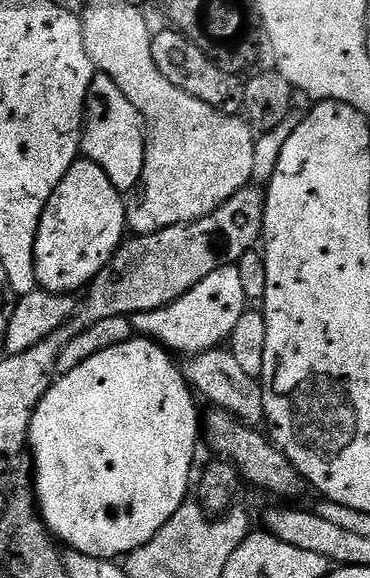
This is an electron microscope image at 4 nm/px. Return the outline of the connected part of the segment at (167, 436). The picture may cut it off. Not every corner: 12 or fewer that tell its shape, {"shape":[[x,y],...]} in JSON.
{"shape":[[133,336],[32,411],[35,499],[123,559],[189,497],[202,418]]}

